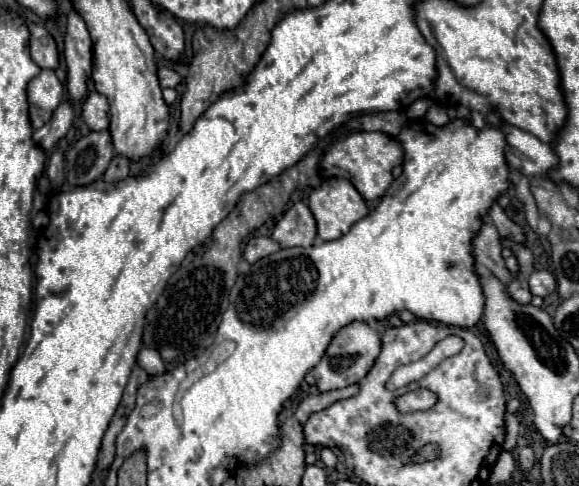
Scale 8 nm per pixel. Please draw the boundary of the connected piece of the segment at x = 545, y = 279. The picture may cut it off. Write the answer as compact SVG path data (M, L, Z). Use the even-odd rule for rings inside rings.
M533 271L531 277L529 277L529 289L531 289L533 295L547 297L549 293L555 291L555 287L557 287L557 281L547 271Z

